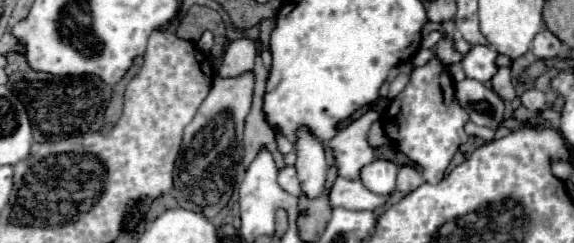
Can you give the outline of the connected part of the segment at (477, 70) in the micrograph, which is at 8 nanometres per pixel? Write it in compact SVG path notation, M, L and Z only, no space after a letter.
M483 44L471 46L471 50L461 60L465 76L481 82L491 80L493 74L497 72L495 56L497 56L497 50L493 50L493 46L483 46Z

